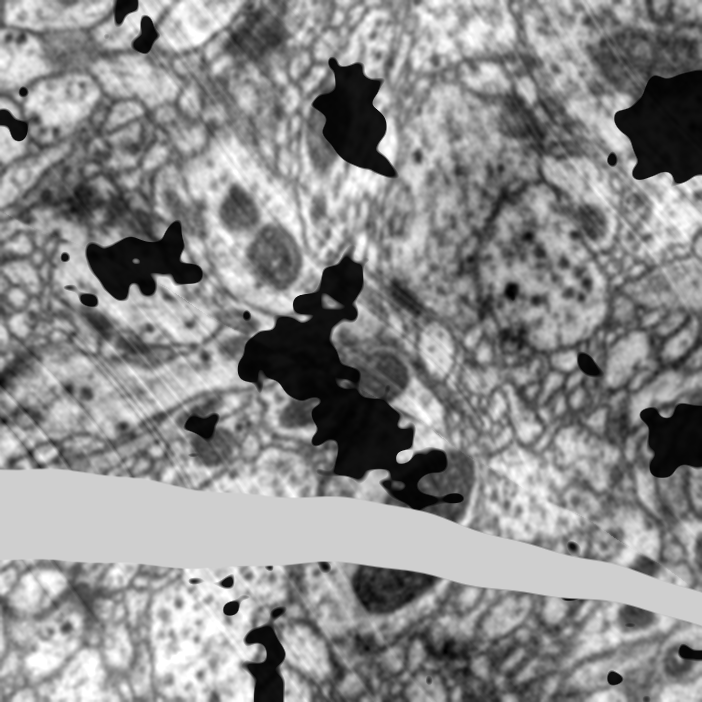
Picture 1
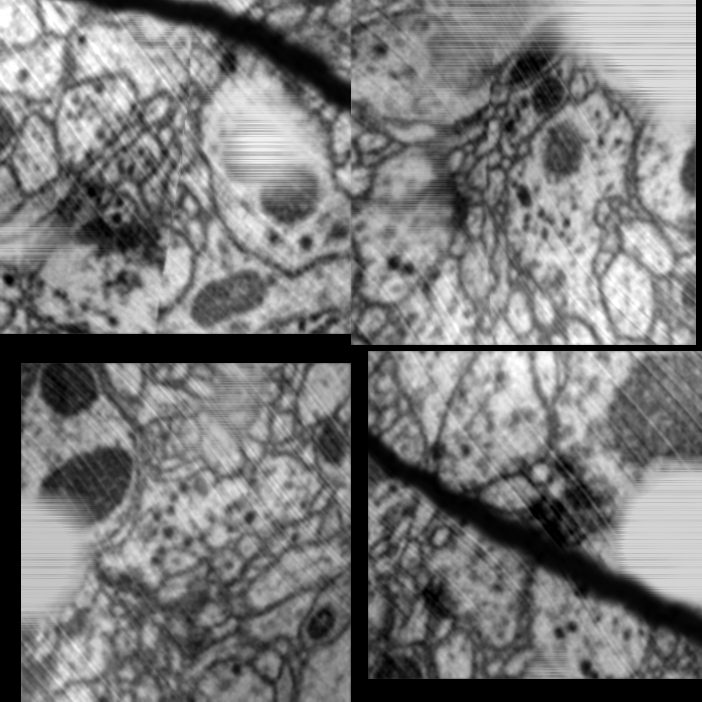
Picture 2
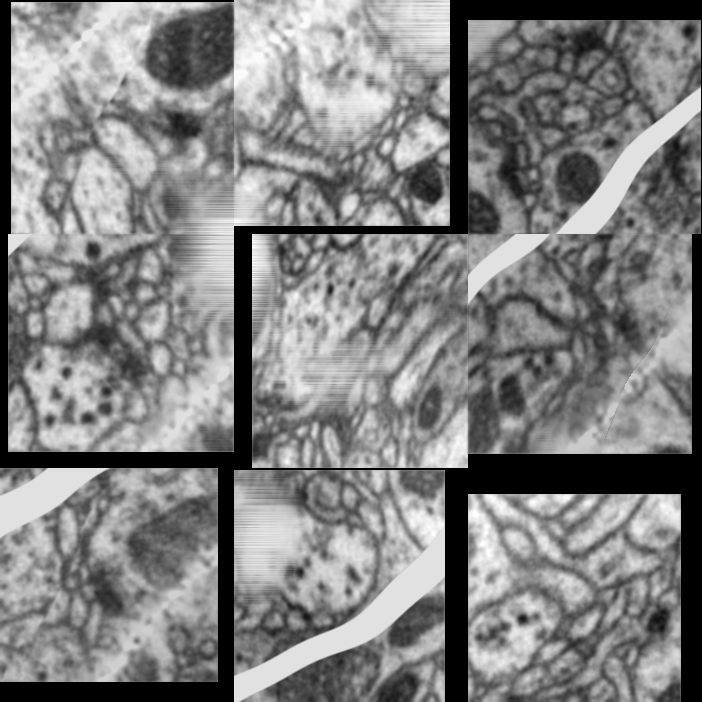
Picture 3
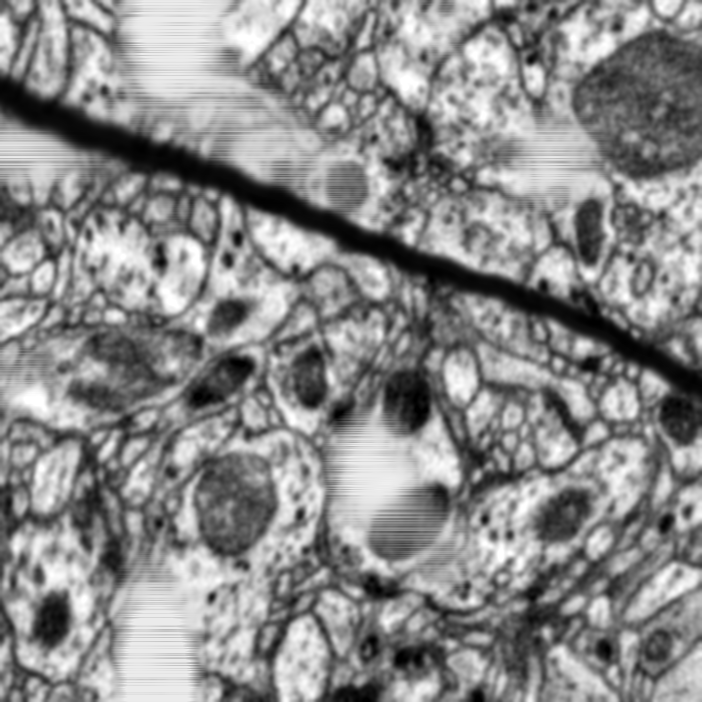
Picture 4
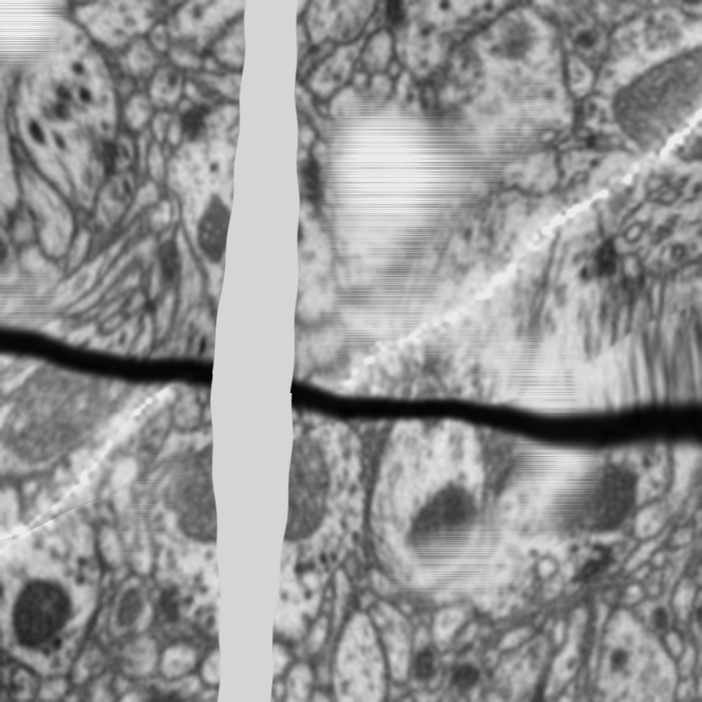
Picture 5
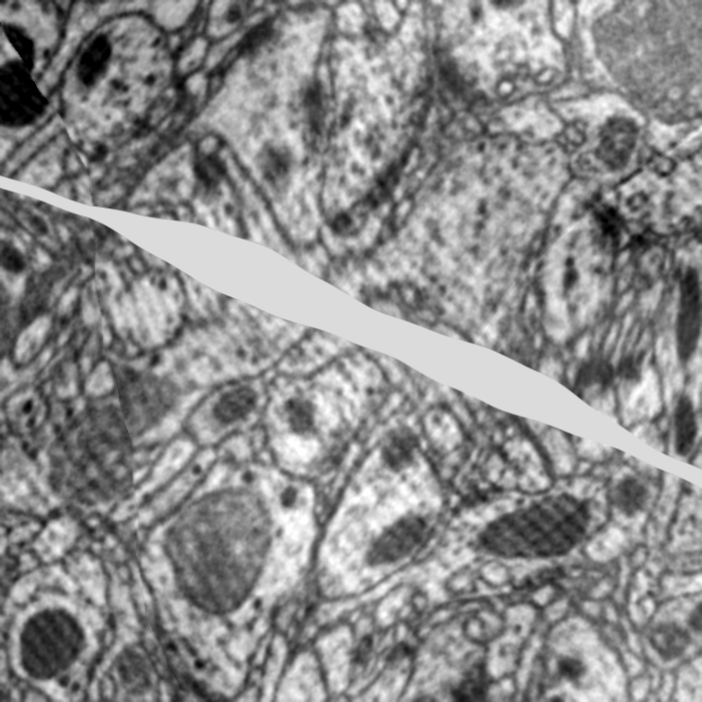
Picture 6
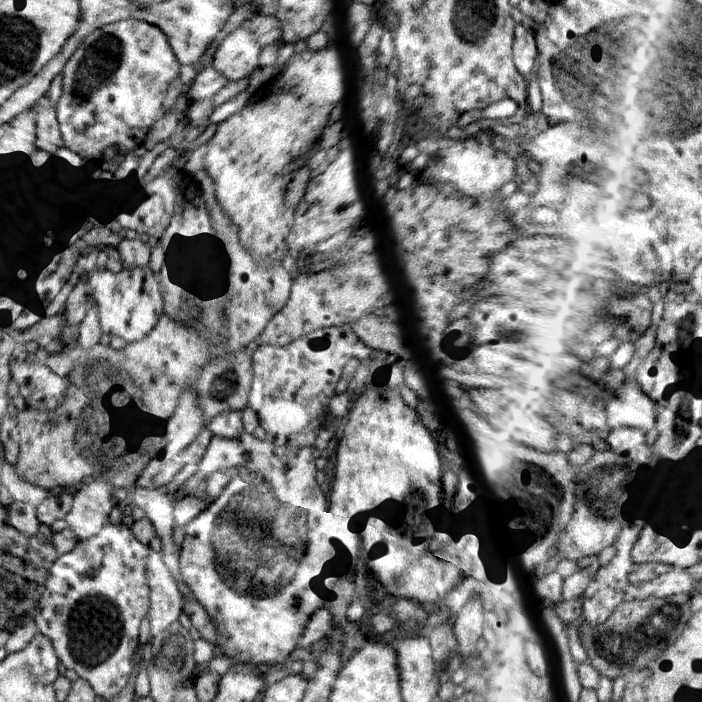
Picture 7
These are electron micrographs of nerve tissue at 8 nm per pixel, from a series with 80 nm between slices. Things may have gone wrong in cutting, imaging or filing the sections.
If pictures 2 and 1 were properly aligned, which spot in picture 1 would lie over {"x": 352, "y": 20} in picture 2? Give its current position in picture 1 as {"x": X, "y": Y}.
{"x": 25, "y": 349}

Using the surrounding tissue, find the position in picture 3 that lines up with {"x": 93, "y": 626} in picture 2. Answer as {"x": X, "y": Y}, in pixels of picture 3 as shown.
{"x": 262, "y": 449}

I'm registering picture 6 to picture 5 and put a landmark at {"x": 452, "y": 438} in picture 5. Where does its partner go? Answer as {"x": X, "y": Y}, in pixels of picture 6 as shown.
{"x": 412, "y": 481}

